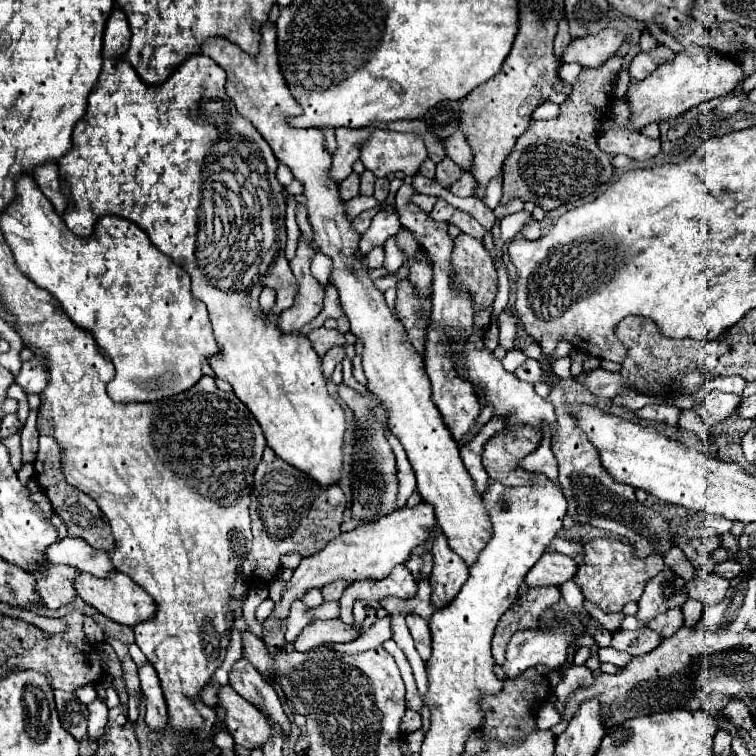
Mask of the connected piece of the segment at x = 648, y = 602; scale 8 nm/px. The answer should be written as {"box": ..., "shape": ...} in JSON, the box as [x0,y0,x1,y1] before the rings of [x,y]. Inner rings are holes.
{"box":[637,570,687,624],"shape":[[[663,570],[661,574],[657,574],[653,580],[649,580],[643,596],[639,598],[637,606],[637,618],[643,624],[649,624],[655,616],[683,606],[687,600],[687,592],[685,592],[685,580],[677,578],[671,570]]]}

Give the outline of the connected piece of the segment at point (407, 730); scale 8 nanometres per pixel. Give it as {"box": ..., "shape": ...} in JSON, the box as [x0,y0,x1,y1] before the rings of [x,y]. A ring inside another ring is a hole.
{"box":[399,710,421,734],"shape":[[[407,710],[407,712],[403,714],[403,720],[401,720],[399,730],[401,730],[403,734],[411,734],[411,732],[415,732],[415,730],[419,730],[419,728],[421,728],[421,716],[419,716],[417,712],[413,712],[413,710]]]}

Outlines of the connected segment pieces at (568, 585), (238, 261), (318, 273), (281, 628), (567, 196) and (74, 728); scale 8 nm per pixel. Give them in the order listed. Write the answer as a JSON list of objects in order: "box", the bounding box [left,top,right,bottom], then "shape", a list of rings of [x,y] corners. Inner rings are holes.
[{"box":[561,580,583,616],"shape":[[[567,580],[567,582],[561,586],[561,594],[565,596],[563,600],[565,600],[567,606],[573,610],[573,614],[579,616],[579,612],[583,610],[583,594],[581,594],[581,588],[579,588],[573,580]]]},{"box":[59,8,345,486],"shape":[[[115,8],[107,20],[105,26],[105,36],[103,36],[103,70],[101,76],[97,80],[97,86],[93,88],[91,96],[89,96],[89,106],[85,116],[75,124],[73,128],[73,146],[71,150],[59,158],[59,184],[63,184],[63,194],[67,196],[69,204],[63,212],[63,220],[69,226],[69,230],[77,236],[89,236],[93,232],[93,226],[97,222],[99,216],[103,214],[115,214],[121,218],[127,218],[131,222],[135,222],[139,228],[143,228],[151,242],[167,256],[173,258],[175,264],[183,266],[187,270],[187,274],[191,276],[191,292],[195,298],[199,298],[207,310],[209,310],[209,318],[213,324],[213,332],[219,344],[219,350],[215,356],[209,356],[209,364],[215,372],[217,378],[229,382],[233,386],[235,396],[251,410],[251,414],[255,416],[255,420],[259,422],[265,440],[269,444],[269,448],[285,462],[293,464],[295,468],[299,468],[301,472],[307,472],[311,478],[315,478],[319,484],[327,486],[327,484],[335,484],[339,480],[339,472],[341,472],[341,448],[343,448],[343,434],[345,434],[345,412],[343,408],[329,396],[327,392],[327,380],[323,376],[323,368],[321,368],[321,358],[317,356],[317,352],[311,348],[311,342],[307,336],[299,334],[299,332],[279,332],[277,318],[279,314],[293,306],[295,300],[295,292],[297,292],[297,280],[289,268],[289,262],[285,258],[285,194],[283,194],[283,186],[277,182],[275,178],[275,170],[277,170],[277,158],[271,150],[271,146],[265,142],[265,138],[257,132],[257,128],[245,120],[243,116],[239,116],[239,112],[235,110],[233,100],[225,94],[225,70],[219,68],[211,58],[197,54],[197,56],[189,56],[173,74],[167,82],[159,84],[159,86],[147,86],[145,82],[141,82],[141,78],[135,74],[135,70],[131,68],[131,64],[127,64],[125,60],[121,60],[121,52],[127,52],[129,48],[129,38],[131,38],[131,30],[129,30],[129,22],[123,10]],[[263,220],[267,220],[267,228],[259,228],[263,224]],[[271,286],[277,292],[277,302],[269,312],[259,312],[259,292]]]},{"box":[311,252,331,284],"shape":[[[316,252],[311,262],[311,273],[321,284],[328,284],[331,275],[331,258]]]},{"box":[261,502,437,652],"shape":[[[421,502],[415,508],[405,506],[401,510],[395,510],[389,516],[381,518],[379,522],[365,522],[355,530],[331,540],[321,552],[309,558],[303,558],[299,568],[295,568],[293,578],[285,584],[281,592],[281,602],[275,604],[273,614],[263,622],[261,640],[267,646],[267,650],[279,652],[285,646],[283,638],[285,638],[287,624],[283,620],[289,616],[291,604],[295,600],[301,600],[311,588],[323,588],[325,584],[331,584],[335,580],[347,580],[347,582],[383,580],[383,576],[387,576],[387,572],[391,572],[395,564],[405,564],[409,560],[409,554],[431,538],[435,526],[437,526],[435,510],[431,508],[431,504]]]},{"box":[499,58,623,212],"shape":[[[609,58],[601,68],[583,68],[573,84],[573,92],[561,104],[561,112],[553,120],[533,120],[527,132],[517,140],[515,150],[503,168],[503,196],[499,204],[513,198],[533,202],[545,212],[561,204],[575,202],[593,194],[613,176],[611,154],[599,152],[597,128],[603,120],[603,110],[611,100],[613,80],[621,70],[623,58]]]},{"box":[55,690,87,742],"shape":[[[55,690],[55,704],[61,726],[81,742],[81,738],[87,734],[87,706],[79,702],[75,694],[63,690]]]}]

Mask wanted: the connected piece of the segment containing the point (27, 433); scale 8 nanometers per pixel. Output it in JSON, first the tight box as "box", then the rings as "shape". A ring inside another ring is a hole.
{"box":[21,410,39,462],"shape":[[[31,410],[29,416],[27,416],[27,422],[25,422],[25,428],[21,432],[21,446],[23,446],[23,462],[33,462],[35,460],[35,452],[37,452],[37,438],[39,438],[39,432],[37,432],[37,410]]]}

